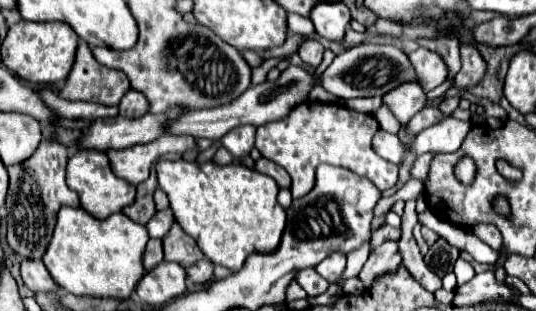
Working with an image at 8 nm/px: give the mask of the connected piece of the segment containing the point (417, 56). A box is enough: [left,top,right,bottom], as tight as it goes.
[409,48,449,92]

